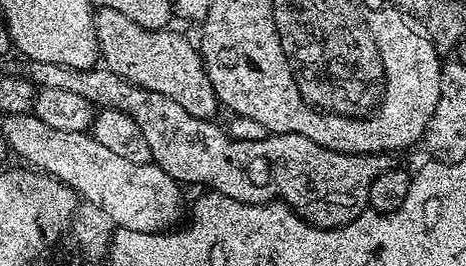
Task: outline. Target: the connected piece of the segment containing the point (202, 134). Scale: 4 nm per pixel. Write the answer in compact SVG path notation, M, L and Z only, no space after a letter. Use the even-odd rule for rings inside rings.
M32 58L20 63L18 77L27 79L39 90L58 88L60 92L74 92L90 102L92 107L125 112L125 116L129 116L129 120L133 120L133 124L137 124L137 128L145 132L151 161L160 166L174 182L203 186L199 188L206 188L216 194L224 194L226 198L254 206L281 201L303 221L322 230L341 228L361 217L368 209L370 189L374 180L386 170L397 166L394 153L338 154L336 150L309 140L309 136L268 133L266 138L232 138L224 127L222 130L218 126L218 121L193 116L185 112L185 108L181 108L177 100L161 96L161 92L149 92L149 88L141 88L99 64L92 66L90 70L78 70L65 64L49 64Z

